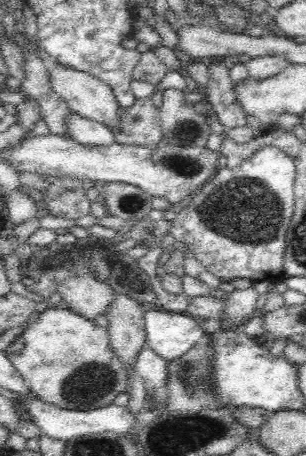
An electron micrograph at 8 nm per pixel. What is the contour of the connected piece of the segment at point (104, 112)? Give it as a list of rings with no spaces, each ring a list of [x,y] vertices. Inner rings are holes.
[[[53,62],[48,64],[48,70],[51,71],[50,79],[53,91],[66,101],[69,110],[108,127],[112,132],[119,127],[121,123],[119,110],[122,106],[118,104],[110,86],[94,77],[94,75],[53,64]]]

